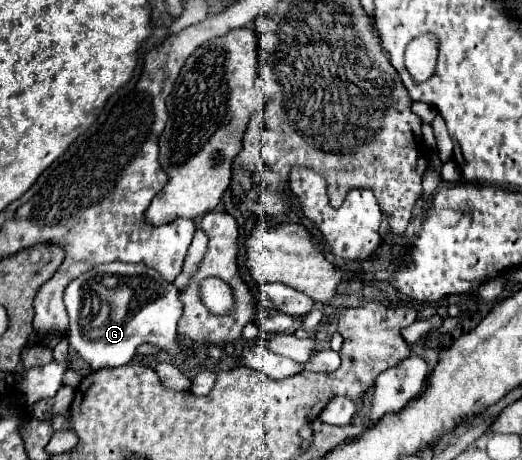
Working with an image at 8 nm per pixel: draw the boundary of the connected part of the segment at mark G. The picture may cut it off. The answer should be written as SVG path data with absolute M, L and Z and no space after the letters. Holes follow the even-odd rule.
M99 264L67 284L63 300L69 314L67 340L91 370L117 368L131 362L141 344L153 344L175 358L185 358L185 350L177 340L177 322L183 314L179 290L145 264ZM95 298L101 304L97 314L93 312ZM133 298L135 310L129 308Z

